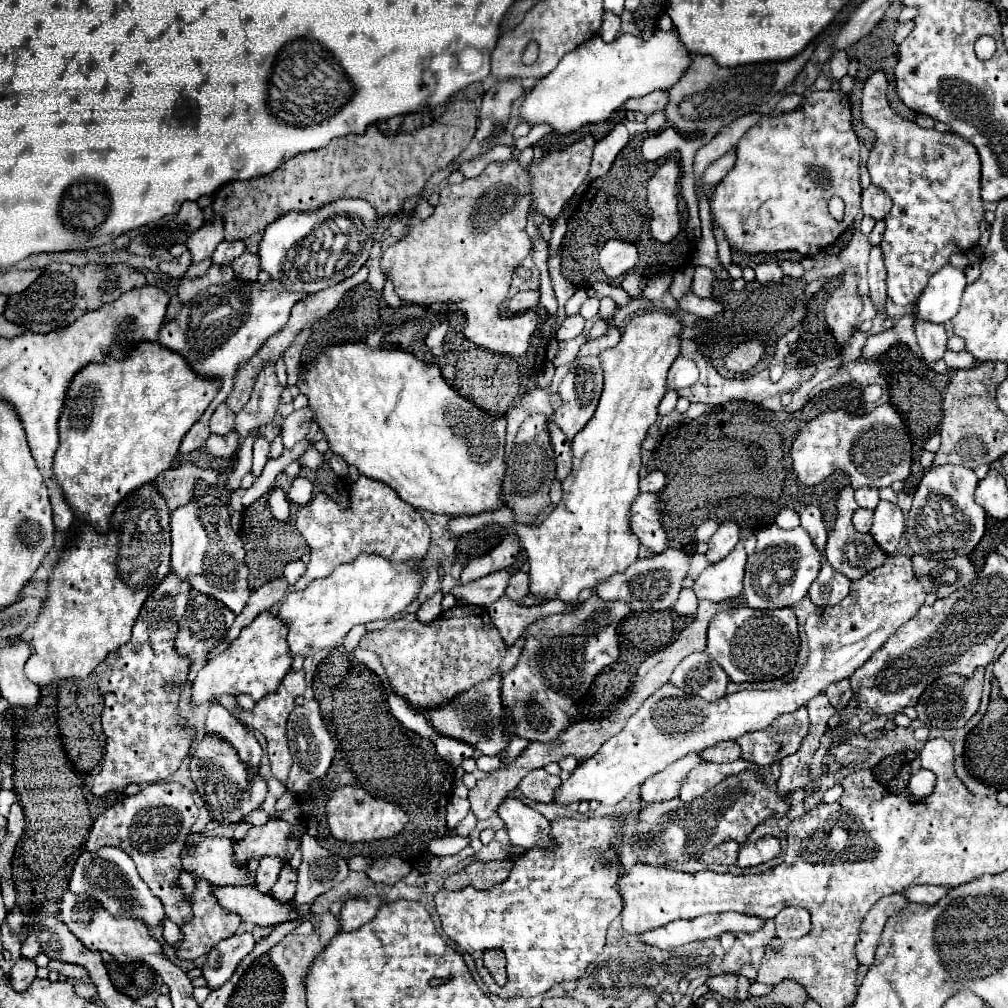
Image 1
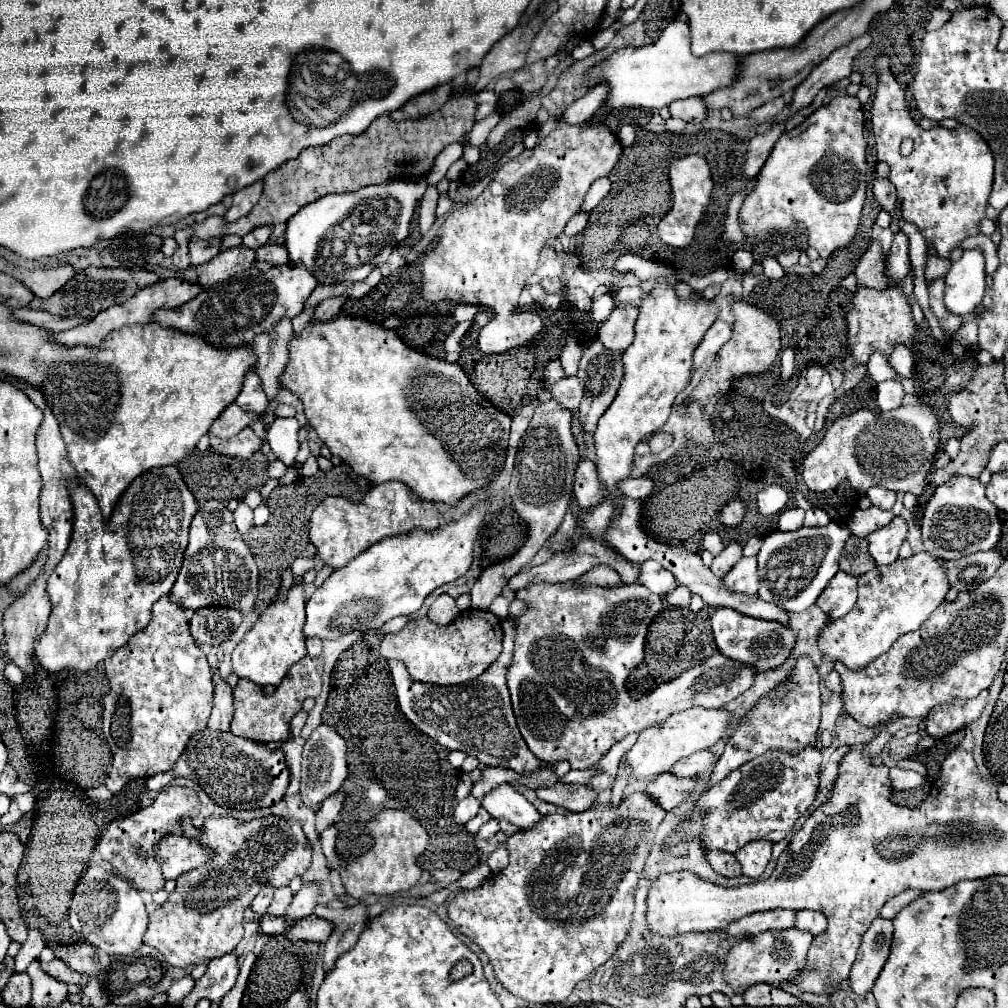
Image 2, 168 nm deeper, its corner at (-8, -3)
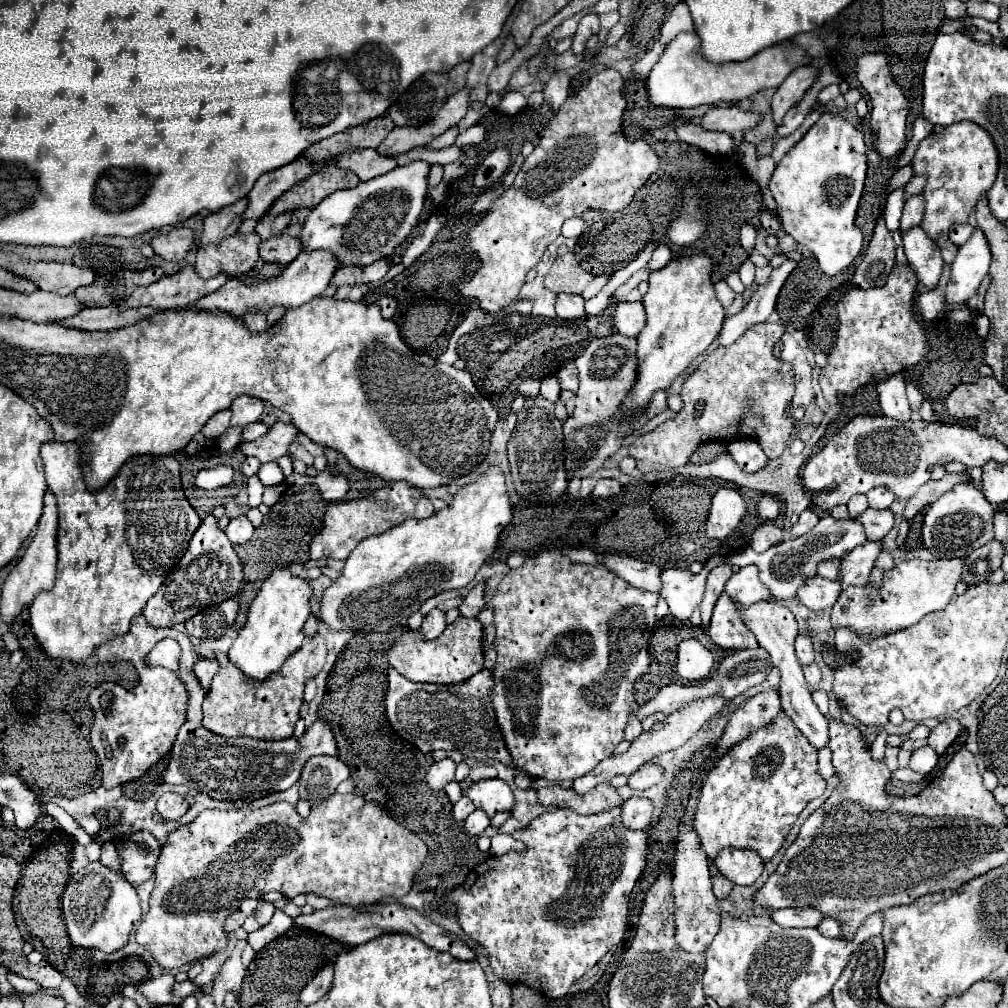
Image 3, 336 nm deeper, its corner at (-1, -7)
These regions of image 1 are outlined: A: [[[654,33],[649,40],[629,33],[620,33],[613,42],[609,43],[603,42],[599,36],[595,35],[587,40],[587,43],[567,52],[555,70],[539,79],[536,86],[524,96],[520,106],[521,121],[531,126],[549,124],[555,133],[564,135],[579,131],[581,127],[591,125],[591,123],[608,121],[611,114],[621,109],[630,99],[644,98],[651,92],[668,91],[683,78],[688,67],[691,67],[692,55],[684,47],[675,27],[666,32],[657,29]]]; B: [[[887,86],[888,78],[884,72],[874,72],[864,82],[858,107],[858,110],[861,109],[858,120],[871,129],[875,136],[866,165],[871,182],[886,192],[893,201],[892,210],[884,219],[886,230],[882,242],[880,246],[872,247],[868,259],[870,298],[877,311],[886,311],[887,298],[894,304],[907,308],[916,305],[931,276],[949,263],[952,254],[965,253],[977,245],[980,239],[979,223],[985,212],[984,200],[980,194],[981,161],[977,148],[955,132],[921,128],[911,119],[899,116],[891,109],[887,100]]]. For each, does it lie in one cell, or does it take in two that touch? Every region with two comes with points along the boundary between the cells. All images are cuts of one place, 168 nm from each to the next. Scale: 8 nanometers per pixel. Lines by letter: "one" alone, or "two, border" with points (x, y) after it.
A: one
B: two, border (880, 246), (886, 271), (885, 283), (888, 297)

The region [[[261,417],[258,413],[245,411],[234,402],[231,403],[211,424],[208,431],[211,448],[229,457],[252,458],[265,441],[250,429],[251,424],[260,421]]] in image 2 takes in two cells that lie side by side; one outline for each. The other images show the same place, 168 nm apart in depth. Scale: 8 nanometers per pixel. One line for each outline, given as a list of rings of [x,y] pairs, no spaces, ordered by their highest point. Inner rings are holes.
[[[233,402],[219,414],[219,417],[215,418],[208,434],[219,437],[219,439],[231,439],[242,433],[246,427],[250,427],[255,421],[260,421],[261,417],[258,413],[241,409]]]
[[[246,427],[242,433],[231,439],[219,439],[219,437],[210,435],[211,448],[216,453],[239,459],[252,458],[254,453],[261,449],[264,441],[250,427]]]

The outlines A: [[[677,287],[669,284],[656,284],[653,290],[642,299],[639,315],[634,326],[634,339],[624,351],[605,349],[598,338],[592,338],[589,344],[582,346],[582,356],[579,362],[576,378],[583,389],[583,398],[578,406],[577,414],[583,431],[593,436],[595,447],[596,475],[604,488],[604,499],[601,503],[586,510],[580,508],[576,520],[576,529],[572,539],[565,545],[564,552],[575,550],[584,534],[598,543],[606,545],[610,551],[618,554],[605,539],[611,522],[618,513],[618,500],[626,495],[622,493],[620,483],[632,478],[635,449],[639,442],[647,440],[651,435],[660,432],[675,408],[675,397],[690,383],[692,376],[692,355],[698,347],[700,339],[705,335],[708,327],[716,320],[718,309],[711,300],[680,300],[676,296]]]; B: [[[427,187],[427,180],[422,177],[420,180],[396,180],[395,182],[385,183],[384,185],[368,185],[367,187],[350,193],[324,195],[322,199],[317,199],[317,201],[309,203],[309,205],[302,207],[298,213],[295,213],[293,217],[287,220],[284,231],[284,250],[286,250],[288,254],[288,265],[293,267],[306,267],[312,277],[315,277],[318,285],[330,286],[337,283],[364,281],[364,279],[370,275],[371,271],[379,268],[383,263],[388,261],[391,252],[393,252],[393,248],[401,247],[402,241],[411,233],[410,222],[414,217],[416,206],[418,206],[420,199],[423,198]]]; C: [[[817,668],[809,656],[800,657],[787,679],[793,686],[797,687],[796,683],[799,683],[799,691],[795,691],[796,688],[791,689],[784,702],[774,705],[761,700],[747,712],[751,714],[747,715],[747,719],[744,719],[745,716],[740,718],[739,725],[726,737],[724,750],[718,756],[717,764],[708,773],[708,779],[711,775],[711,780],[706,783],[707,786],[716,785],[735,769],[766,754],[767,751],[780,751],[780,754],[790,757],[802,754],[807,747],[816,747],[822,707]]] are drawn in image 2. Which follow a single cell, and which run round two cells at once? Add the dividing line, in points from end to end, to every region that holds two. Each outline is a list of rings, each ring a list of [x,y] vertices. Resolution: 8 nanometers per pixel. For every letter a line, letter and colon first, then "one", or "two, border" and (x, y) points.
A: two, border (622, 352), (621, 363), (623, 372), (619, 386), (614, 399), (598, 418), (592, 434)
B: one
C: one

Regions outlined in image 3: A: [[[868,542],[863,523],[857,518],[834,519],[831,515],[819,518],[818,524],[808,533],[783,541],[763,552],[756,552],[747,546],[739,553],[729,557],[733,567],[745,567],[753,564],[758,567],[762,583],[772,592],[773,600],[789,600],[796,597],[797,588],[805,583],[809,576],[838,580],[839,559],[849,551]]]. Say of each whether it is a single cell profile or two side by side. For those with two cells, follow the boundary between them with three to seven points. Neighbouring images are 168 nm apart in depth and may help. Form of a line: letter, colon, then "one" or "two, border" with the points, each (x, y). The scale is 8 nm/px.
A: two, border (838, 560), (835, 557), (821, 560), (815, 568), (817, 575)

